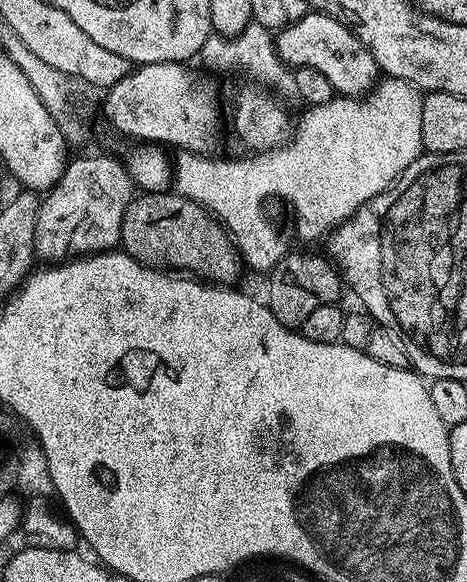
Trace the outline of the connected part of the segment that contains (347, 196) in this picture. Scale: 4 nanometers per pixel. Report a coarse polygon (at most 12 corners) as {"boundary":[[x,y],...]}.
{"boundary":[[385,76],[311,106],[257,161],[181,152],[175,192],[243,264],[282,248],[260,214],[285,193],[306,240],[422,156],[421,90]]}

